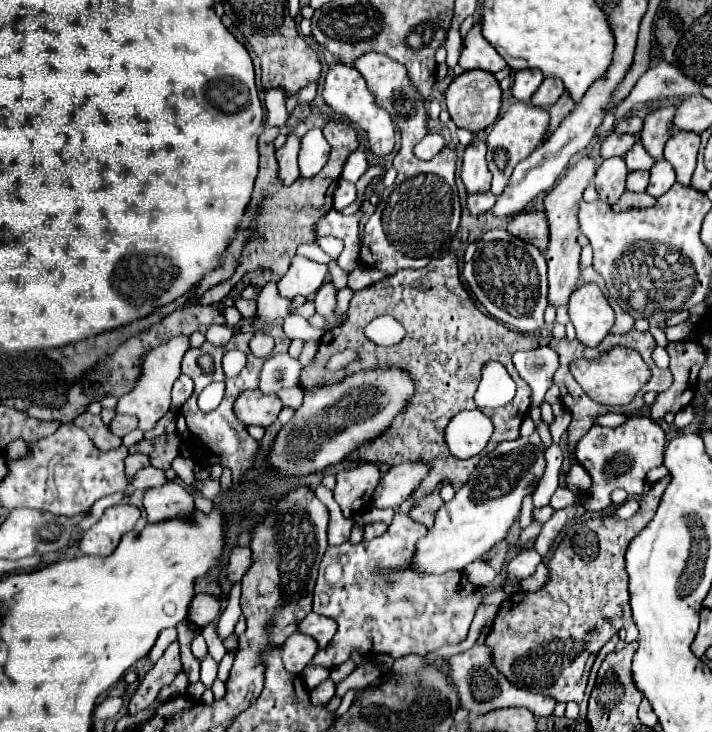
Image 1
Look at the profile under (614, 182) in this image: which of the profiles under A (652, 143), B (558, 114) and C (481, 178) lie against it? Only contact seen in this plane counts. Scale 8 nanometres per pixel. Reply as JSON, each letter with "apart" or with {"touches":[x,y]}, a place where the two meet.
{"A":"apart","B":"apart","C":"apart"}

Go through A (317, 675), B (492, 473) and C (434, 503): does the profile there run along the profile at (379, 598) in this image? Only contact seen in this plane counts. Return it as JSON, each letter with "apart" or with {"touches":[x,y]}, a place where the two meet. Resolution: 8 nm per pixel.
{"A":{"touches":[321,665]},"B":{"touches":[428,573]},"C":{"touches":[417,521]}}

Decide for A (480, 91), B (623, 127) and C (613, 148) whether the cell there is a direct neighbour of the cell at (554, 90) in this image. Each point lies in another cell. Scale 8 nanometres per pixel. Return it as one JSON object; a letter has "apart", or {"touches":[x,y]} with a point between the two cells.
{"A":"apart","B":"apart","C":"apart"}

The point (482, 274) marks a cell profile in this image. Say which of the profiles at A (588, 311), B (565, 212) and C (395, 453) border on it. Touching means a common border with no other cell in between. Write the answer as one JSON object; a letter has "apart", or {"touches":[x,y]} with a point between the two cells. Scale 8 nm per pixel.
{"A":"apart","B":{"touches":[546,278]},"C":{"touches":[509,326]}}

